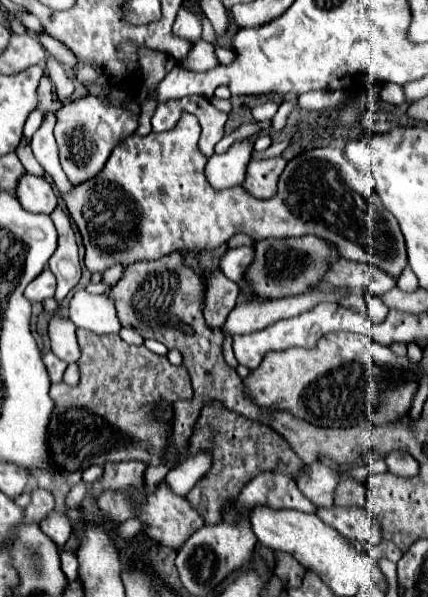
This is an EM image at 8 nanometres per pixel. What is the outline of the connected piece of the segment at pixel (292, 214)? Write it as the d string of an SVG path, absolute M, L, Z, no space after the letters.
M183 114L179 124L165 134L131 134L121 142L121 146L111 152L105 168L93 180L73 186L69 194L61 194L71 218L75 220L83 236L85 266L91 274L105 272L115 264L129 266L139 260L157 260L161 256L183 250L215 250L239 232L245 232L255 242L265 238L291 238L313 234L321 240L329 240L333 248L341 252L341 258L381 268L393 278L399 278L401 272L407 268L407 250L403 234L395 216L381 204L381 198L375 190L375 180L371 176L361 174L353 164L349 164L341 150L327 146L299 154L285 166L279 178L277 194L269 200L257 200L241 186L217 190L207 182L207 156L203 156L197 148L199 134L201 126L193 114Z

